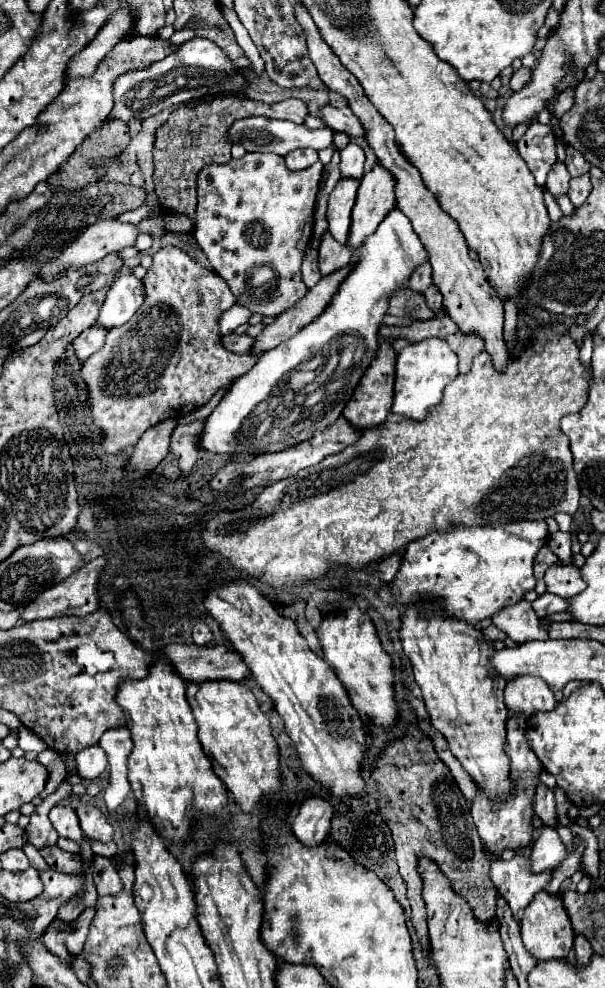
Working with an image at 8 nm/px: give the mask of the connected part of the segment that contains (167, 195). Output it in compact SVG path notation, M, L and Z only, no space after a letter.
M214 97L212 101L200 101L192 107L180 107L170 115L170 119L156 131L154 143L154 185L156 195L162 203L162 209L170 209L176 213L186 213L190 219L196 209L196 175L206 165L212 163L228 163L230 143L224 137L230 123L242 117L266 115L270 119L288 119L292 123L304 123L308 117L308 107L302 99L286 99L274 105L264 105L260 101L252 101L246 97Z

